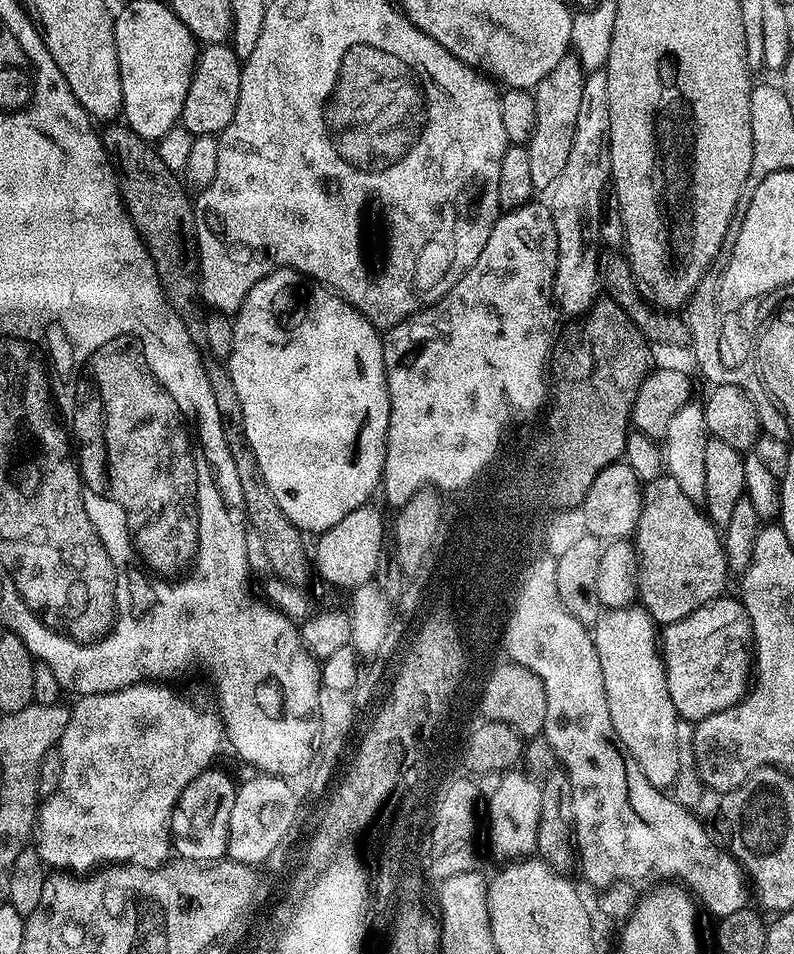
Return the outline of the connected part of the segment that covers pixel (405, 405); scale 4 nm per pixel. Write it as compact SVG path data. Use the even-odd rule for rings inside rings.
M529 202L516 208L501 211L494 222L494 230L490 230L490 238L486 238L486 246L482 246L482 254L478 254L478 262L466 270L466 274L450 289L441 300L437 300L419 312L409 316L398 326L387 329L384 342L384 373L388 383L390 398L390 422L388 423L388 445L384 451L384 474L382 477L382 493L393 504L393 509L404 507L410 498L422 486L424 480L433 484L444 485L444 488L457 488L465 485L479 469L484 468L485 461L495 451L499 439L500 422L511 419L514 415L523 415L523 411L531 411L540 403L541 396L541 364L548 349L549 333L552 331L552 316L557 309L552 298L552 279L556 273L558 262L558 234L554 230L554 218L547 203Z

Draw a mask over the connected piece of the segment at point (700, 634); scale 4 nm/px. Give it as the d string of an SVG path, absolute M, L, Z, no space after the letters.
M721 598L706 602L694 614L682 618L673 624L665 624L662 628L662 659L664 673L668 679L670 698L676 707L677 717L684 722L705 720L710 714L718 714L718 710L726 710L734 706L744 697L750 687L750 653L752 646L752 627L744 605L739 599Z

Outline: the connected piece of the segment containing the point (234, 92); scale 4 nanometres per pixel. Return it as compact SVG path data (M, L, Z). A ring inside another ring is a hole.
M227 43L205 44L196 57L196 69L190 78L190 88L186 90L186 102L182 106L180 124L193 136L216 136L230 126L234 110L238 106L240 70L242 62Z

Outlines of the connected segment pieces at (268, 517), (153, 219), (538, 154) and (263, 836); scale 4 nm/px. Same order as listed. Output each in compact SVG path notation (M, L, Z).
M208 362L205 363L204 369L210 382L210 394L214 394L214 406L218 406L218 418L222 422L226 446L230 446L230 458L234 458L234 470L238 470L238 482L242 485L247 523L254 536L256 531L256 536L260 539L260 548L264 551L269 566L276 571L273 573L293 586L303 585L303 580L308 576L308 568L310 572L309 557L308 560L304 557L305 537L296 524L290 522L290 518L286 518L270 486L266 486L262 470L258 470L258 458L254 458L254 450L250 450L250 438L246 438L246 422L242 418L242 402L238 402L238 390L234 390L234 382L223 363Z
M108 122L103 125L100 132L100 141L108 155L108 161L112 163L112 169L116 172L120 182L120 197L128 217L134 222L150 258L154 262L154 270L158 270L158 282L168 299L168 305L182 318L190 338L196 343L196 347L207 349L206 330L204 329L205 313L200 313L202 304L200 301L200 259L196 249L196 210L193 197L188 197L189 189L182 183L181 177L162 162L159 151L149 141L144 140L134 130L123 122Z
M569 54L538 82L534 89L534 134L526 145L530 154L530 182L533 189L551 189L552 184L562 174L566 157L570 154L570 142L574 140L574 122L578 122L578 105L582 102L582 86L585 73L579 60Z
M256 774L236 789L234 807L230 814L230 834L228 835L228 855L243 864L254 863L254 858L276 849L275 844L288 830L294 816L294 798L290 790L267 774Z

